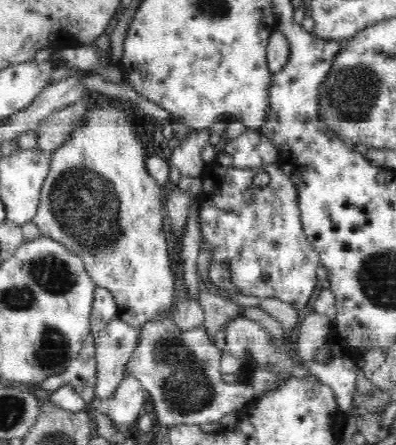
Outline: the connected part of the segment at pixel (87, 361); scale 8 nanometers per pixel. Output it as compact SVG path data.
M89 333L84 339L84 345L80 354L77 355L75 361L68 365L68 368L63 373L51 375L45 381L39 384L16 384L19 388L29 390L42 389L47 393L53 393L64 383L70 383L74 390L83 397L86 406L84 412L89 412L89 403L94 399L95 382L96 382L96 351L95 351L96 336Z

